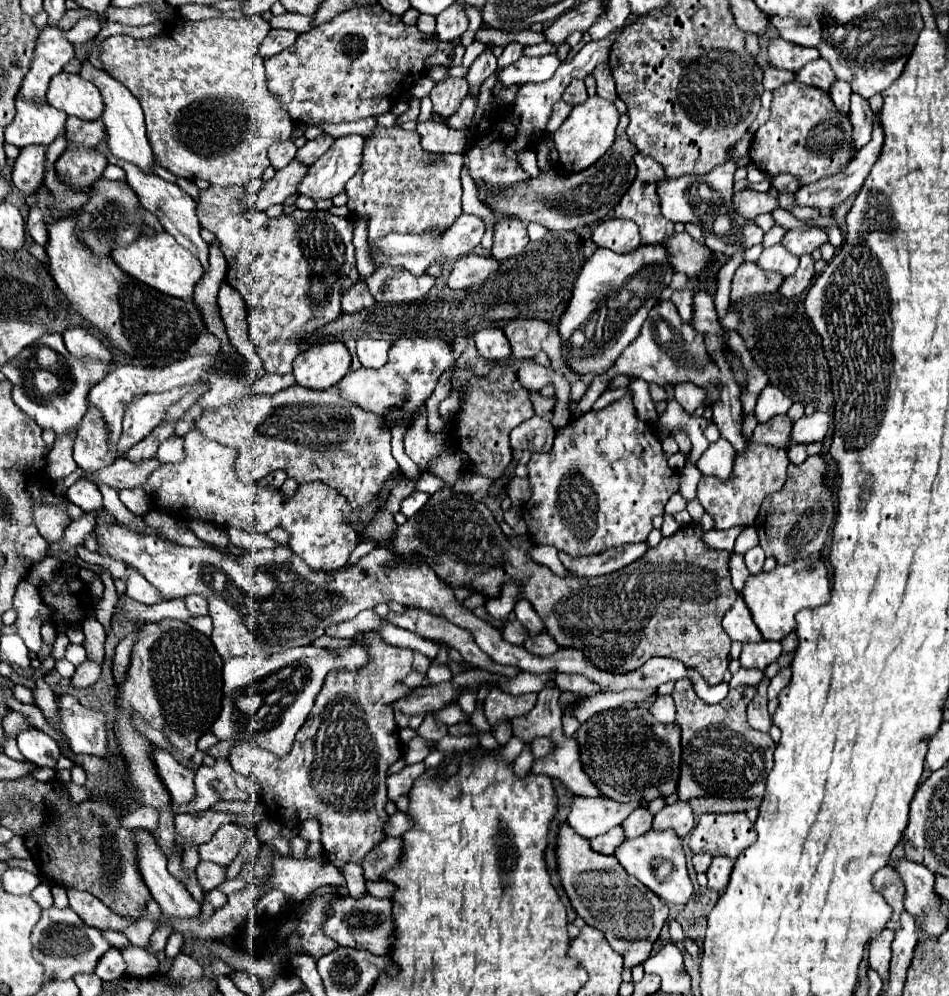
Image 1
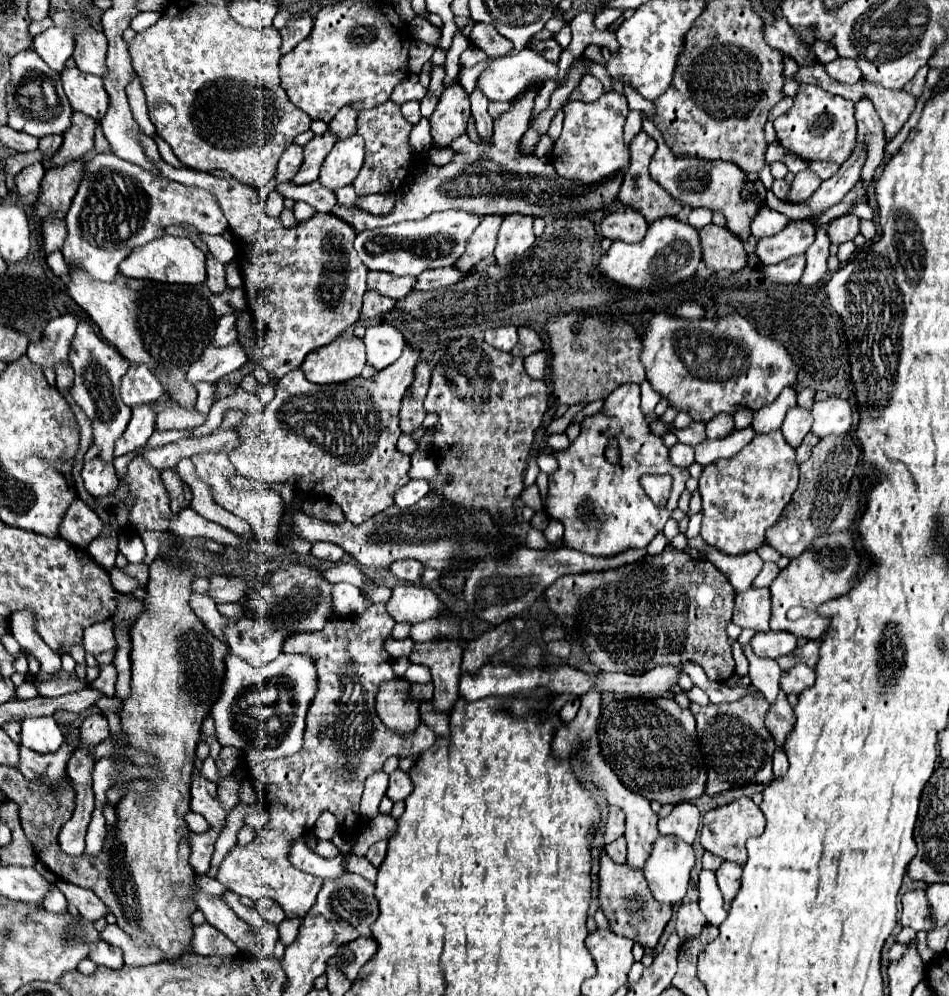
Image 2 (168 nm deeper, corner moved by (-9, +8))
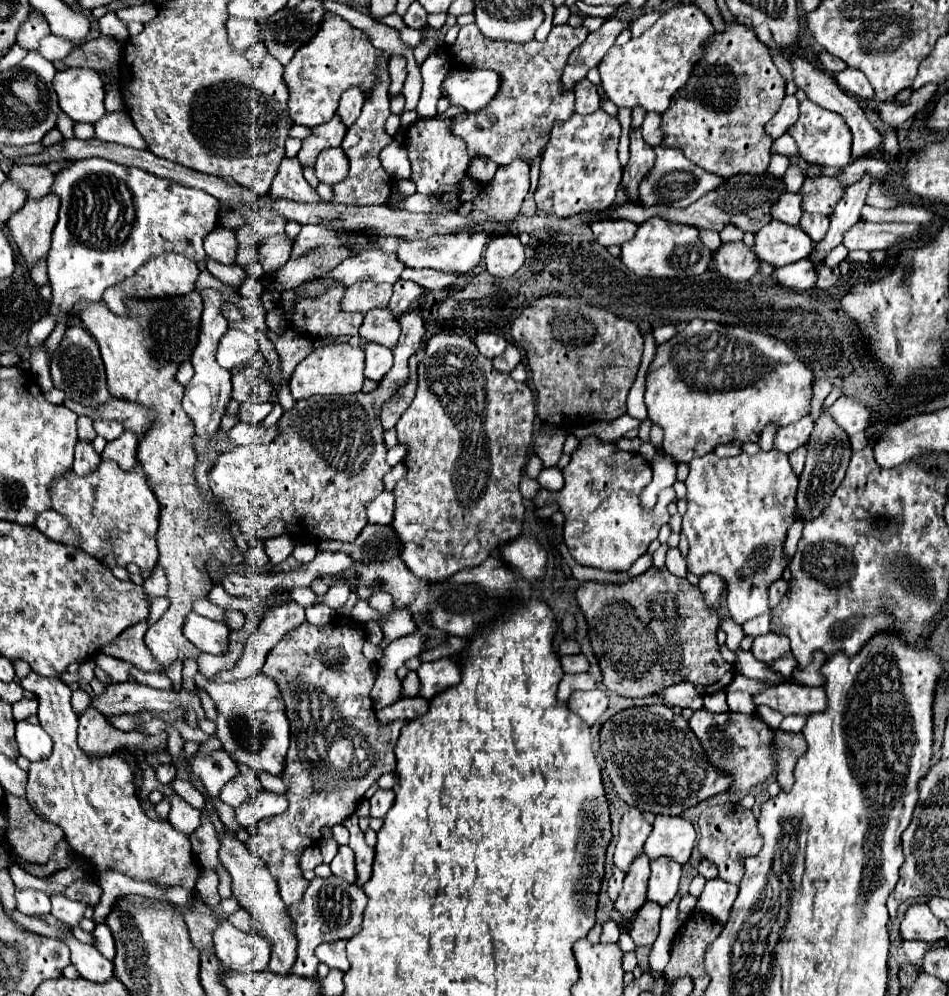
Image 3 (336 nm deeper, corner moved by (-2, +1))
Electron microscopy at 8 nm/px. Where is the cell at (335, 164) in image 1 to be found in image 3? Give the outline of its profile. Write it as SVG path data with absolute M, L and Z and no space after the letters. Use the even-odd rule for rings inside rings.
M341 147L325 149L319 153L315 163L315 175L321 183L337 185L347 177L347 173L349 173L349 161L347 155L341 151Z

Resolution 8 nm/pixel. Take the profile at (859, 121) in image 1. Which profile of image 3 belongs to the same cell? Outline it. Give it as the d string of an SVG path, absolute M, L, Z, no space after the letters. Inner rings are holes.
M803 213L799 225L801 225L801 229L803 229L813 241L819 241L819 239L823 239L823 235L827 233L829 217L815 215L815 213Z

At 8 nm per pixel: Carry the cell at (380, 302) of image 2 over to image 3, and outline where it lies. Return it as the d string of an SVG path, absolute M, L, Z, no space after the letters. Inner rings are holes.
M385 307L385 309L371 309L371 313L365 313L363 325L359 327L359 335L365 341L373 341L373 343L381 343L389 349L393 349L393 345L399 339L399 323L397 317L393 317L393 313Z

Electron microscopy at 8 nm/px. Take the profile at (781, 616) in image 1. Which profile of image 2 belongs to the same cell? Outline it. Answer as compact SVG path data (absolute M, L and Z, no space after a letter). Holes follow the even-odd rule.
M860 490L850 492L840 512L832 520L830 528L826 530L826 534L814 538L814 542L798 558L790 560L788 568L784 568L780 576L772 582L770 630L776 630L776 632L786 630L794 636L804 636L808 640L818 640L826 632L830 620L820 616L816 608L828 600L848 594L856 586L862 570L860 566L862 556L856 548L854 532L852 532L852 526L858 514L858 504L860 504Z

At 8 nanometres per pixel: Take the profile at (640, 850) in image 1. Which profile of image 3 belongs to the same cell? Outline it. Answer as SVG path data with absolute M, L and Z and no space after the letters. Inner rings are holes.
M659 857L651 861L651 877L647 887L647 897L661 907L665 907L679 891L681 865L669 857Z

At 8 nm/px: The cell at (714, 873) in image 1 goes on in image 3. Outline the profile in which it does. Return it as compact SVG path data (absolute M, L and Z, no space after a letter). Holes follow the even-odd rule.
M715 877L705 883L705 889L695 905L695 913L699 911L715 917L719 923L725 923L735 897L737 897L737 885L729 885L727 881Z

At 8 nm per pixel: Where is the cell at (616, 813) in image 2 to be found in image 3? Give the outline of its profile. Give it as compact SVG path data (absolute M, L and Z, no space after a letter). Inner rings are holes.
M631 807L627 813L621 815L619 839L613 853L613 861L621 871L629 869L631 859L643 849L643 843L649 837L649 833L651 833L651 825L643 819L637 807Z

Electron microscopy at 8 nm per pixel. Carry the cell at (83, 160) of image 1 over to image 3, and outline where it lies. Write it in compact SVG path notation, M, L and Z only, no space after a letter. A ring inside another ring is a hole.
M49 193L41 199L27 199L23 209L7 221L7 227L29 267L47 255L57 213L59 197Z

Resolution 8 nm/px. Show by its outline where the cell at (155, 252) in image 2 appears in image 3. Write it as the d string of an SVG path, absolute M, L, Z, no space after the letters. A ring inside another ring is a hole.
M161 253L159 257L151 257L151 261L143 263L137 269L135 277L127 277L119 285L109 287L103 293L103 301L107 303L107 307L113 313L125 315L127 309L123 305L123 299L127 299L127 297L141 297L141 299L149 297L151 299L151 297L165 297L165 295L185 295L185 293L193 291L197 275L199 275L199 269L197 269L195 261L191 261L189 257L183 257L181 253Z

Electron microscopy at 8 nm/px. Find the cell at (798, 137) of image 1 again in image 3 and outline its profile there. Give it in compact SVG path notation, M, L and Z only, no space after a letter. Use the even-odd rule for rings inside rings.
M811 99L799 103L799 119L787 133L795 139L799 155L809 163L821 167L845 167L851 163L851 131L847 129L847 123L843 117L815 105Z

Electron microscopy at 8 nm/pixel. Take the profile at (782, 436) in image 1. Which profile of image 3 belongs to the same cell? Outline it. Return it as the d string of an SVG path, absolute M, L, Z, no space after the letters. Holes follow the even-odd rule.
M809 415L803 417L801 421L797 421L797 423L785 425L775 435L775 449L783 451L783 453L791 453L791 451L795 451L797 447L801 447L809 441L811 431L813 431L813 421L811 421Z

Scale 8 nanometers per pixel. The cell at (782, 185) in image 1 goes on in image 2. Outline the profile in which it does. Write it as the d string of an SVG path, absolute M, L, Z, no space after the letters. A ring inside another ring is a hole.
M812 162L810 164L810 168L812 168L812 172L816 172L822 180L828 180L828 178L832 178L836 172L838 172L838 164L832 164L832 162Z

